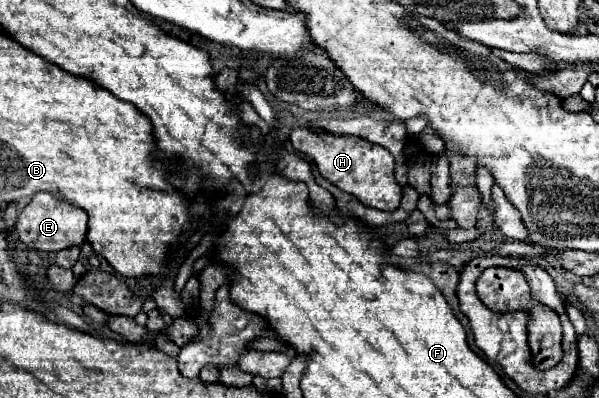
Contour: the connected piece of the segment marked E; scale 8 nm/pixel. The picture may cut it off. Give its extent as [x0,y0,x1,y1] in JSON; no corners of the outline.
[16,192,88,252]

